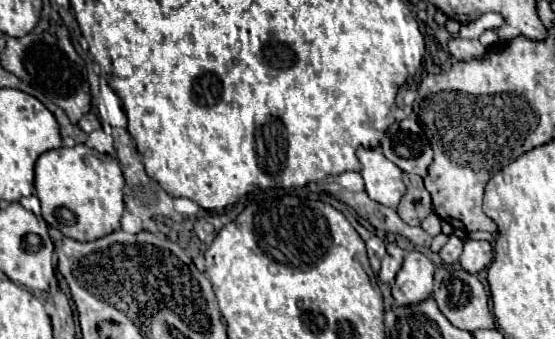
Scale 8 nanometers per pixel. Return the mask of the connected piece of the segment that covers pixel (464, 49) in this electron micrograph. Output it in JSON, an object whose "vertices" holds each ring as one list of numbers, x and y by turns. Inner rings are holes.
{"vertices":[[454,37,454,39,450,39,448,45,450,45,450,53,452,53,452,57,458,59,458,61,478,59,478,57,482,57,482,55,486,53,486,47,484,47,480,41,476,41,476,39,466,41,466,39,458,39,458,37]]}

